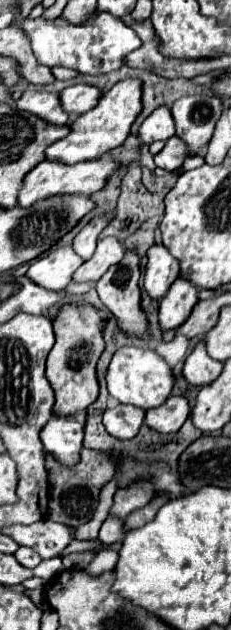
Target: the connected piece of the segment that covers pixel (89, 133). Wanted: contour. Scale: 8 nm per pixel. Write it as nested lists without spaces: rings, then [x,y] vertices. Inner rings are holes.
[[[124,79],[116,83],[108,93],[100,97],[98,105],[92,111],[70,121],[70,133],[46,149],[46,159],[58,159],[60,163],[74,165],[74,163],[96,159],[98,155],[104,155],[112,151],[114,147],[122,145],[130,133],[134,119],[138,117],[142,109],[142,103],[140,103],[142,89],[140,87],[142,83],[138,79]]]

